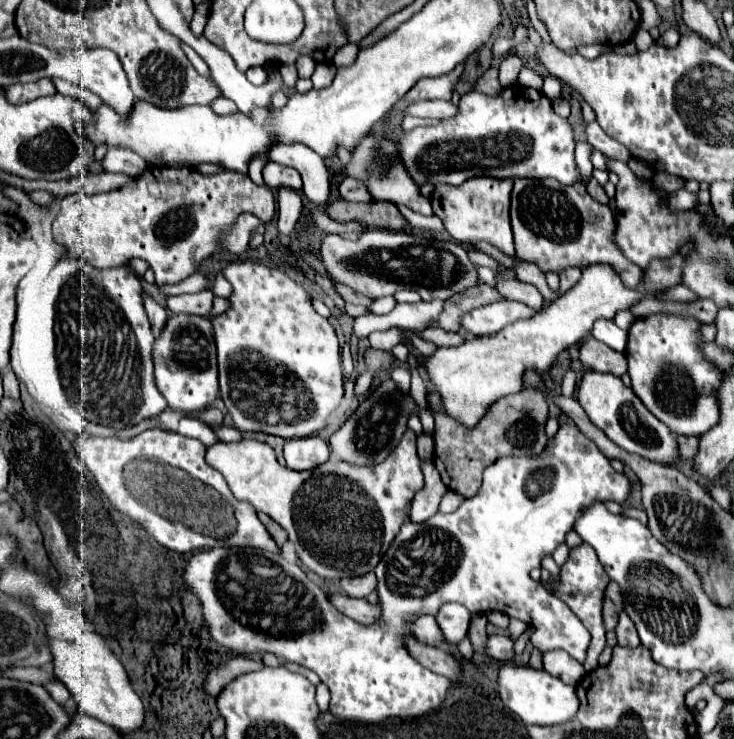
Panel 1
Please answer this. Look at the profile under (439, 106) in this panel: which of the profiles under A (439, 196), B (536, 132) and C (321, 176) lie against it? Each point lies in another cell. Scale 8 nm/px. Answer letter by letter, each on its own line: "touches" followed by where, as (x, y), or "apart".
A: apart
B: touches (451, 116)
C: apart

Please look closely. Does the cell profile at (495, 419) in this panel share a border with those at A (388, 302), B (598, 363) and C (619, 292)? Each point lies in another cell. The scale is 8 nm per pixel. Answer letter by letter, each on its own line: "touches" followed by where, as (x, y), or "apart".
A: apart
B: apart
C: touches (482, 417)

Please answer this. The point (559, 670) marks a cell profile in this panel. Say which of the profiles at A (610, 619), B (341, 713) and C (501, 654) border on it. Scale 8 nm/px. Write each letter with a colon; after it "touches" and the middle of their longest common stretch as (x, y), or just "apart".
A: apart
B: touches (566, 652)
C: apart

